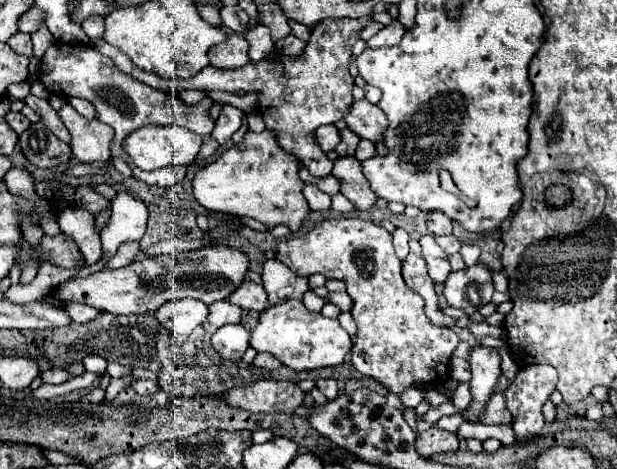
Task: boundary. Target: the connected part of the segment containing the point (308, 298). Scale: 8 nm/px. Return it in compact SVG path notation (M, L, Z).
M309 291L309 293L305 293L305 307L307 307L309 311L313 311L313 313L319 313L323 305L325 305L325 299L321 299L321 297L317 297L317 295L313 293L313 291Z

